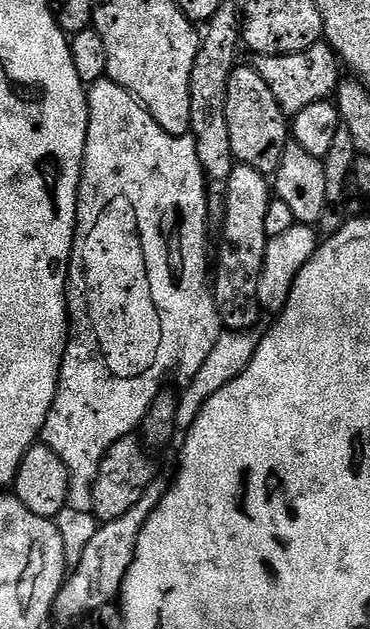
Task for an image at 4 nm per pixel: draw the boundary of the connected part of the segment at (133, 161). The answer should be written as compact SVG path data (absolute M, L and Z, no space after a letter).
M103 79L89 86L86 102L88 103L88 139L86 154L82 164L82 182L78 188L78 230L74 232L74 250L70 256L70 280L66 283L66 309L70 313L70 340L66 343L66 354L62 360L62 370L58 380L58 394L52 403L52 411L42 428L41 440L60 459L70 475L70 491L67 506L77 511L94 512L94 484L100 471L104 455L117 441L131 436L141 426L146 413L152 407L158 390L163 388L166 372L177 361L190 361L207 357L212 351L220 332L218 309L214 306L212 281L206 277L206 223L211 220L207 201L207 180L200 165L197 147L192 136L177 137L168 135L152 119L152 115L124 87L115 81Z

